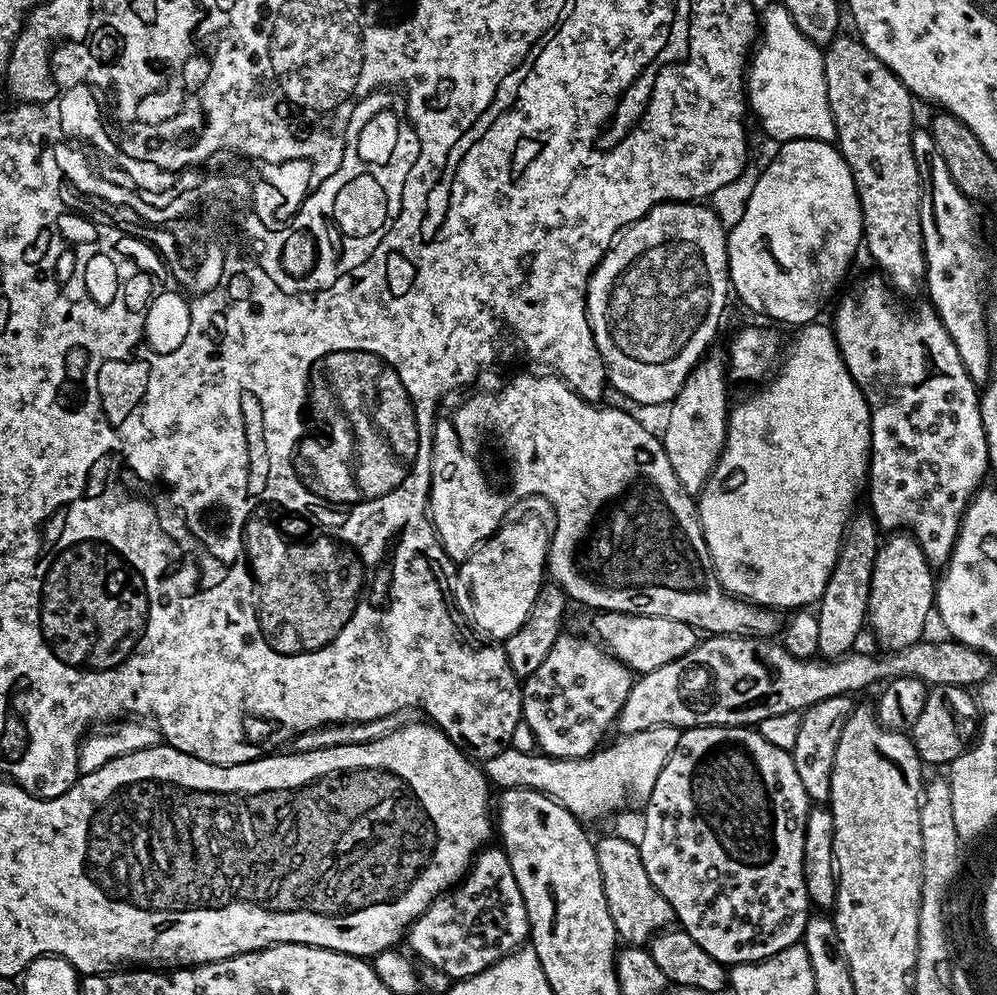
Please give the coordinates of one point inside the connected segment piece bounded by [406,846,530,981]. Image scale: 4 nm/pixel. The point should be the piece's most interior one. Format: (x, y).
(483, 918)

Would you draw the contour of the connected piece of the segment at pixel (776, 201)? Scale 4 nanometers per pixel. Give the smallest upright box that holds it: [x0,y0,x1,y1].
[728,140,864,326]

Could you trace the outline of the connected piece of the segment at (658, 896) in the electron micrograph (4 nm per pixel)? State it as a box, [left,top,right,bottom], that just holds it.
[595,836,673,946]

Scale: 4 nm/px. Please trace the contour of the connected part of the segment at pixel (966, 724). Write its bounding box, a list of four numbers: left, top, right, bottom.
[910,684,981,766]

